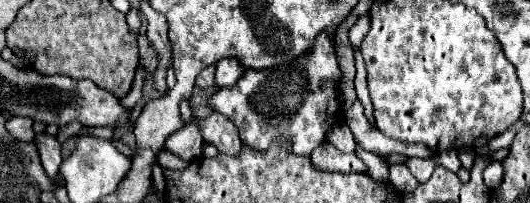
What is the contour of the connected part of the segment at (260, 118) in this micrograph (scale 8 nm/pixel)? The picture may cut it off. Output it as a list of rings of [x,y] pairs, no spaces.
[[[321,33],[317,37],[317,43],[311,49],[311,53],[295,59],[291,65],[285,65],[285,67],[273,67],[273,69],[263,69],[263,71],[247,69],[233,87],[219,89],[211,97],[209,105],[215,111],[229,117],[241,133],[241,141],[245,145],[251,145],[253,149],[263,151],[275,139],[287,137],[293,143],[291,149],[295,155],[311,155],[311,151],[325,141],[327,129],[331,129],[331,125],[341,123],[343,115],[341,115],[341,105],[337,101],[339,79],[341,79],[341,69],[339,69],[339,61],[337,61],[337,53],[335,53],[335,43],[327,37],[327,33]]]

